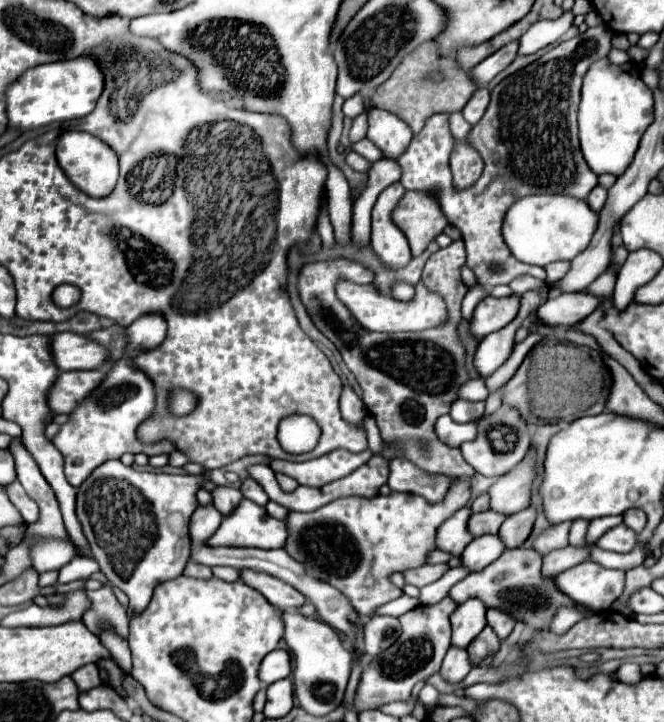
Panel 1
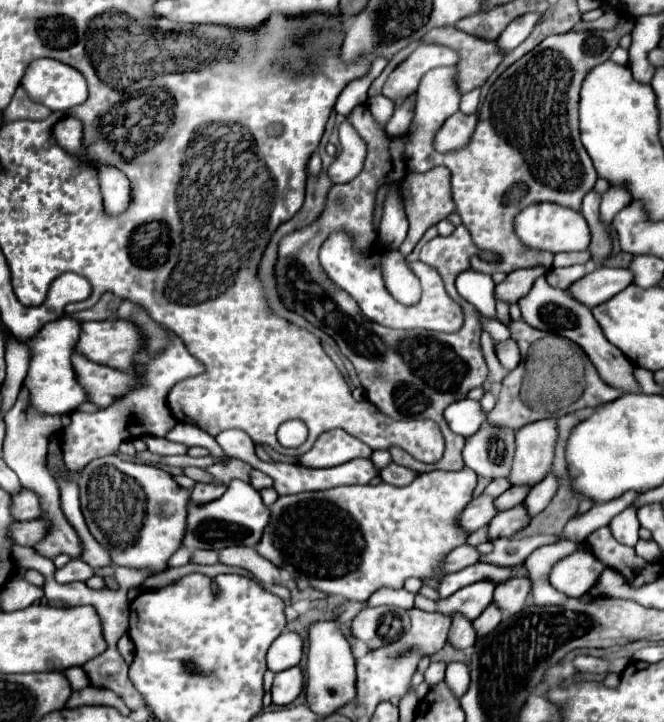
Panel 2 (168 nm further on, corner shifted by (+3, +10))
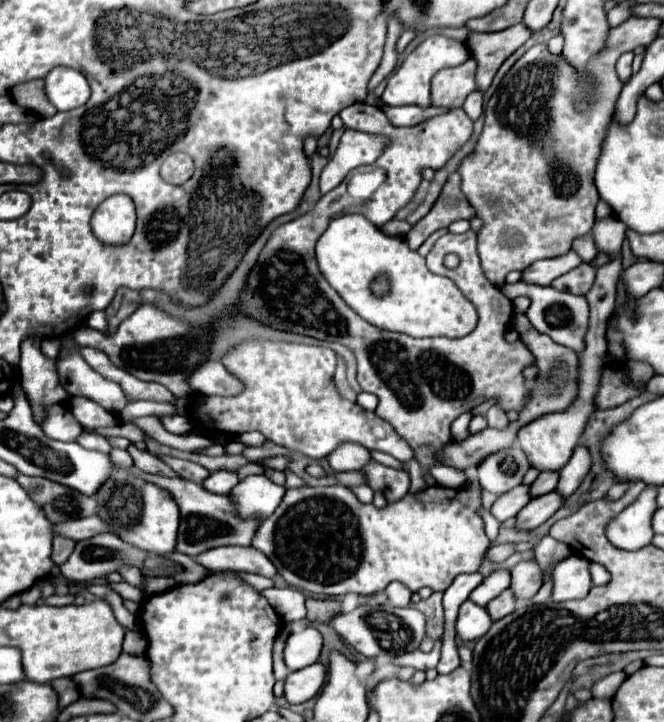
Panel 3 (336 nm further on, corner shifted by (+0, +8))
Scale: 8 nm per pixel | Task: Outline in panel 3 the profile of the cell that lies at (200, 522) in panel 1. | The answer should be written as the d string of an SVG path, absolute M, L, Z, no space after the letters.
M219 470L219 472L213 472L205 482L203 482L203 488L213 492L213 494L223 494L223 496L229 496L231 490L237 486L239 478L235 472L229 472L229 470Z

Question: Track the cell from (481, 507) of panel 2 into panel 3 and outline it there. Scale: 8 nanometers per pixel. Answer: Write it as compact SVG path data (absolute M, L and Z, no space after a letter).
M517 486L517 488L513 488L513 490L509 490L509 492L501 494L501 496L497 496L497 500L491 506L491 514L499 522L503 522L507 518L513 518L529 500L531 498L527 494L527 486Z

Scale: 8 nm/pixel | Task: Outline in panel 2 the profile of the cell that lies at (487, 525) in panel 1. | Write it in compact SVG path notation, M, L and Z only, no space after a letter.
M512 486L510 490L506 490L504 494L500 494L496 498L496 508L498 510L508 510L508 508L514 508L518 504L522 504L526 500L530 492L530 486Z

